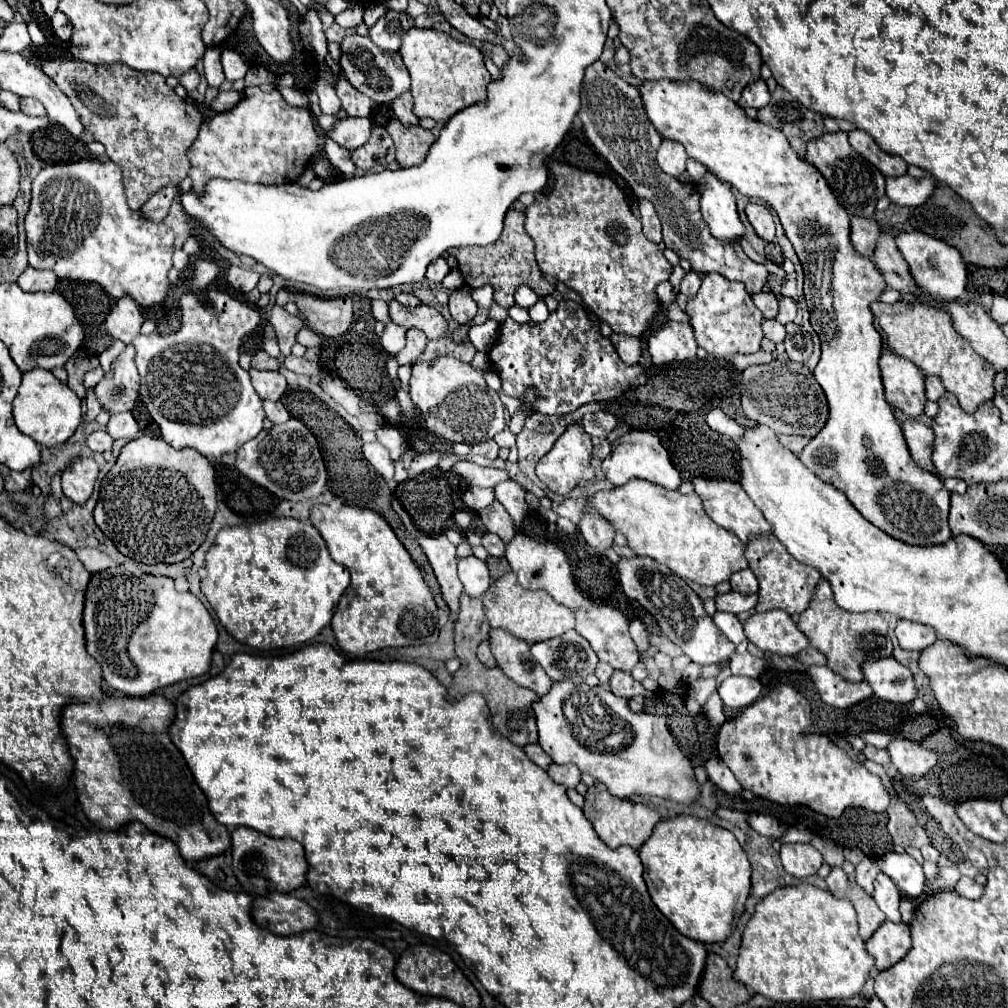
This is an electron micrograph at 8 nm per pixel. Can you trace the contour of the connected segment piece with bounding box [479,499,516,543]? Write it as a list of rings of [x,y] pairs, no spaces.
[[[497,499],[489,507],[479,511],[479,519],[483,521],[483,525],[489,533],[499,535],[505,543],[509,543],[514,538],[516,532],[512,519]]]

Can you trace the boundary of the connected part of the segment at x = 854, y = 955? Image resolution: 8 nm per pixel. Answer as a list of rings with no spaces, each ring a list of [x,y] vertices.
[[[813,885],[779,887],[763,897],[751,915],[737,957],[733,979],[747,985],[773,1001],[807,1001],[807,999],[847,999],[861,991],[873,967],[871,955],[865,951],[865,941],[857,935],[857,915],[849,901],[833,897],[829,891]]]

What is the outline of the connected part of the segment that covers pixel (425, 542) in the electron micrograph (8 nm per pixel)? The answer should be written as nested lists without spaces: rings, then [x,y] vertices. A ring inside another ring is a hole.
[[[443,533],[439,535],[421,535],[419,545],[423,547],[435,577],[441,585],[441,593],[445,603],[449,605],[451,613],[459,611],[459,595],[463,593],[463,585],[457,577],[457,557],[455,557],[455,545],[447,541]]]

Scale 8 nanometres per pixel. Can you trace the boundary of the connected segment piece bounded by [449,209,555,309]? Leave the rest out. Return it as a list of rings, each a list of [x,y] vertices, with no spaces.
[[[511,209],[505,215],[505,227],[501,233],[501,239],[487,245],[487,247],[461,247],[455,251],[449,251],[449,255],[453,255],[459,263],[459,271],[465,279],[465,283],[471,289],[483,287],[483,285],[493,285],[495,287],[495,303],[499,303],[505,309],[511,309],[515,305],[513,293],[517,291],[517,287],[527,285],[529,289],[533,289],[539,297],[547,297],[555,291],[555,285],[545,281],[537,263],[535,263],[535,255],[533,255],[533,243],[531,237],[525,233],[523,229],[523,221],[525,221],[525,213]]]

